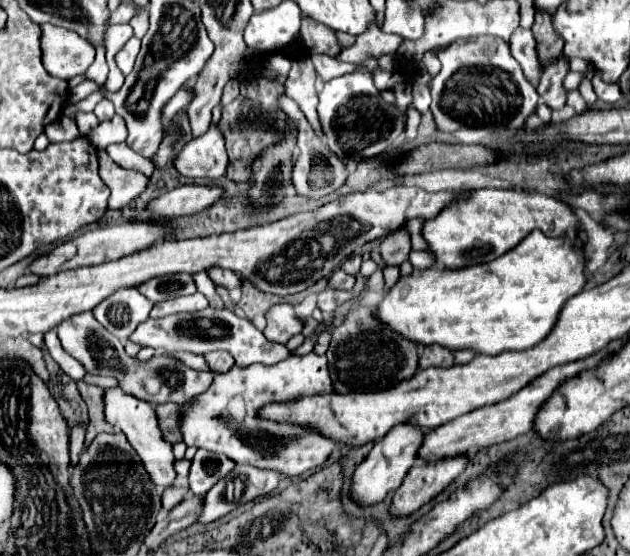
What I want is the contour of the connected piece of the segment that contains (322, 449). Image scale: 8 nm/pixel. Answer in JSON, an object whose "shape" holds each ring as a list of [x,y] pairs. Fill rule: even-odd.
{"shape":[[[309,353],[305,357],[293,355],[275,365],[269,365],[269,367],[267,365],[249,365],[249,367],[233,365],[227,373],[215,373],[215,379],[213,379],[209,391],[205,391],[199,397],[193,397],[187,403],[187,409],[183,409],[183,417],[181,417],[183,441],[193,447],[203,447],[213,453],[223,453],[223,455],[231,457],[231,461],[235,461],[235,463],[245,463],[245,465],[253,465],[253,467],[261,467],[261,469],[277,469],[279,473],[289,475],[289,477],[301,475],[309,469],[323,467],[329,453],[337,445],[317,433],[307,433],[303,427],[297,427],[297,425],[287,425],[287,423],[279,425],[273,421],[259,421],[255,417],[255,413],[257,413],[257,409],[261,409],[263,405],[273,403],[273,401],[293,401],[303,395],[323,395],[323,393],[331,393],[331,391],[333,391],[333,387],[331,387],[331,379],[329,379],[329,371],[327,371],[327,357],[319,357],[315,353]]]}

